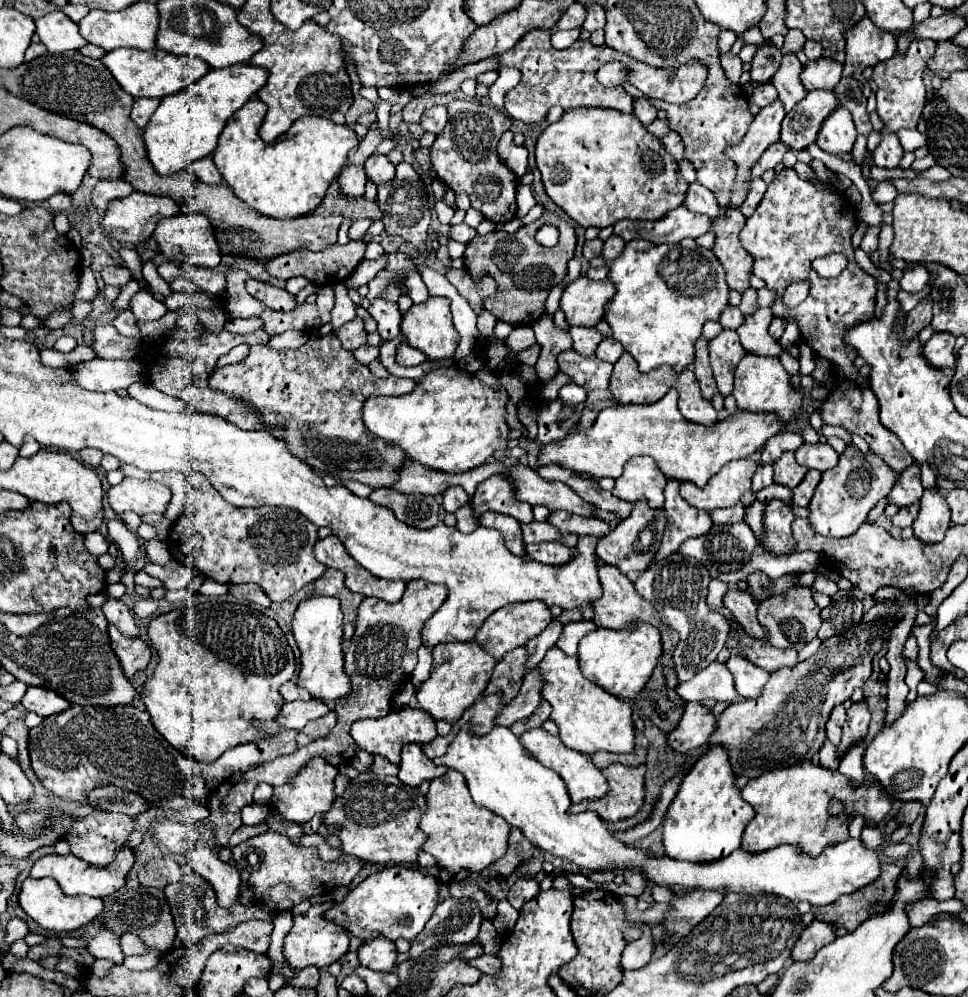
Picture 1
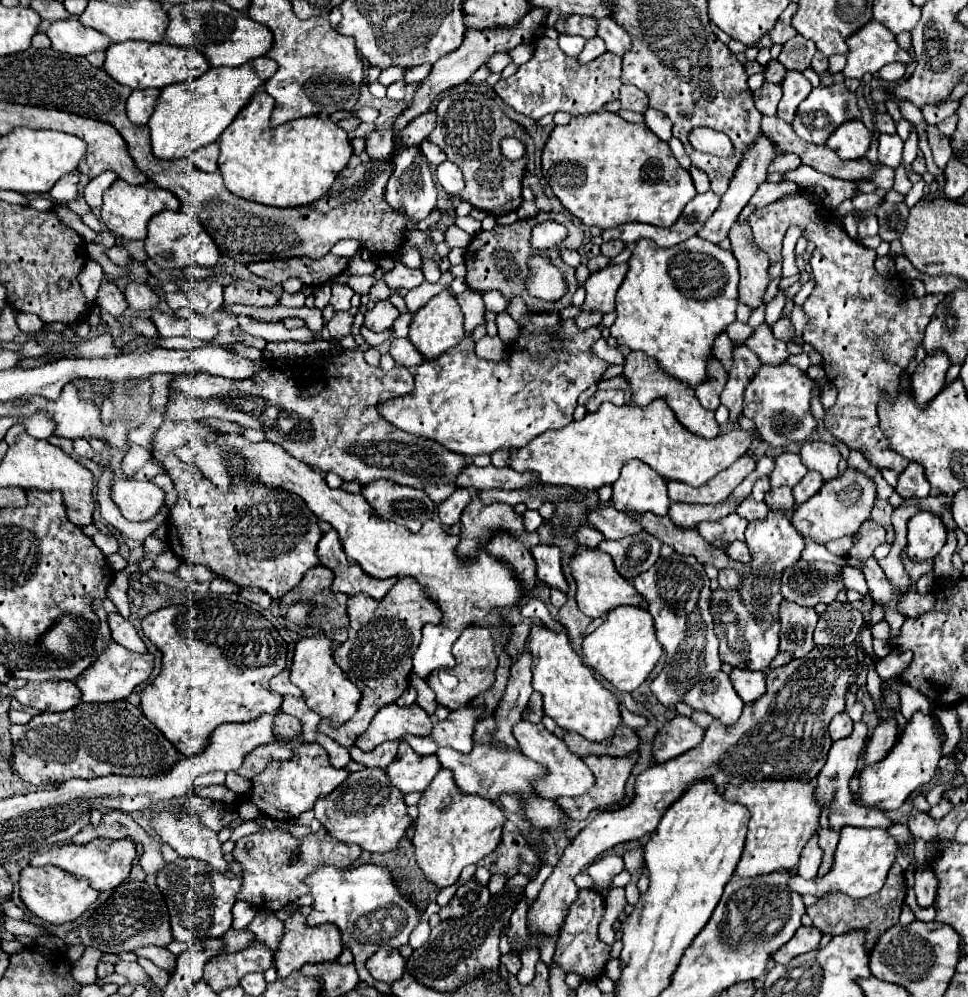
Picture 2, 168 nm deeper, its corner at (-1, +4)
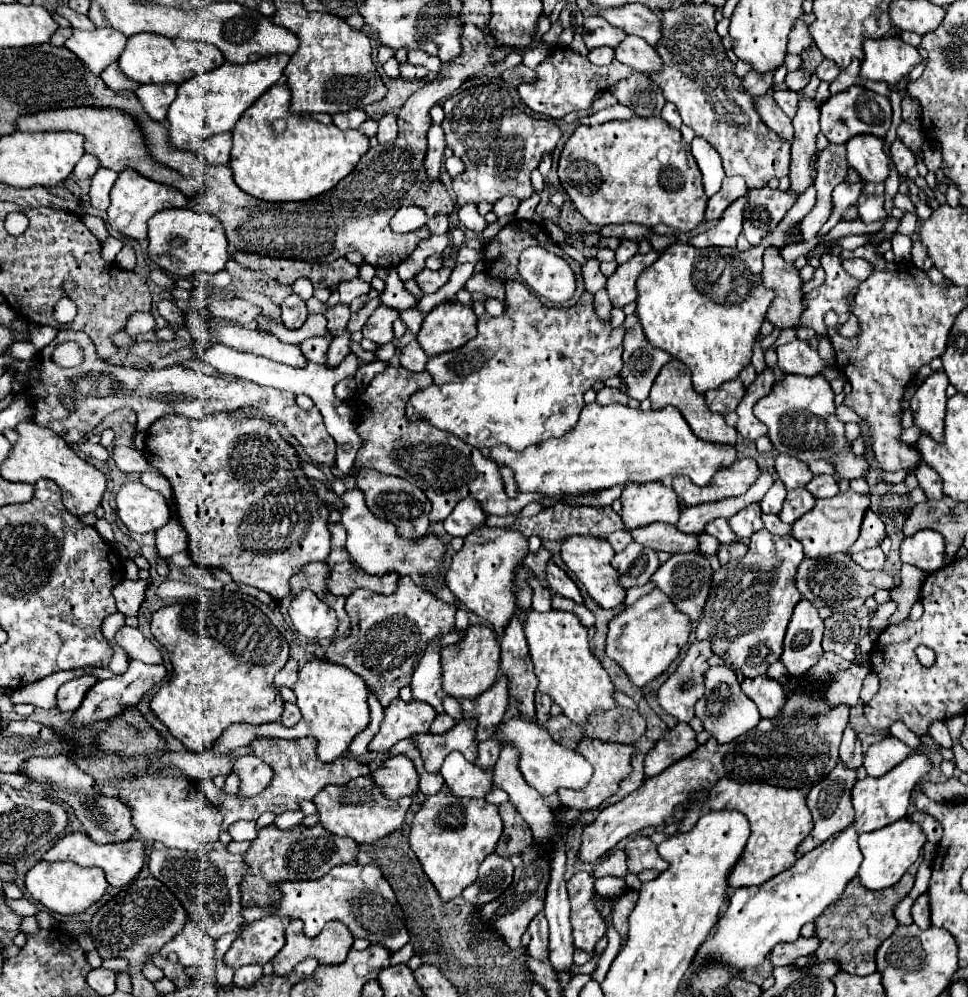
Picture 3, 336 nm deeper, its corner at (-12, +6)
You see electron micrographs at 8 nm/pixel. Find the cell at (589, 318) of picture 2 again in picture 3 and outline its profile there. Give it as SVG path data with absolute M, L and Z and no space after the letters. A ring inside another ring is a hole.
M601 289L601 291L597 291L595 293L595 311L597 311L597 315L601 317L601 319L605 319L605 321L609 321L611 319L611 301L609 301L609 297L607 297L607 291L605 289Z

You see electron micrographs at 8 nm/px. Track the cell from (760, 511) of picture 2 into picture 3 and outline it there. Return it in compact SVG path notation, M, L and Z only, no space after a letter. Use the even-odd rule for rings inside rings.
M763 515L763 523L765 523L765 529L771 531L773 535L787 535L791 531L791 527L783 523L777 515Z

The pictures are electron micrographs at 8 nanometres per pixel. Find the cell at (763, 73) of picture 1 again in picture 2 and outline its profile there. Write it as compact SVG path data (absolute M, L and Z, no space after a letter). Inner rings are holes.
M772 59L772 61L768 61L768 65L764 67L764 81L768 81L768 83L780 83L782 81L782 77L784 77L784 73L786 73L786 69L784 69L784 65L780 63L780 61L776 61L776 59Z

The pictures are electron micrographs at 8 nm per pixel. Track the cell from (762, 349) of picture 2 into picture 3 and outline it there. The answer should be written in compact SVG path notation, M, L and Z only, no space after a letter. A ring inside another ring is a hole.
M799 339L777 347L777 357L779 357L779 367L785 373L793 373L793 375L819 375L823 373L829 363L825 363L817 349L813 349L809 343L803 343Z

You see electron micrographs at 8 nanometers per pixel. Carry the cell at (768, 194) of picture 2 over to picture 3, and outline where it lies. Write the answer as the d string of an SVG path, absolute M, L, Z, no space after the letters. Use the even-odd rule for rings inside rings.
M749 189L747 203L743 209L743 235L751 245L761 243L761 239L771 233L783 215L793 207L795 195L783 193L779 189Z

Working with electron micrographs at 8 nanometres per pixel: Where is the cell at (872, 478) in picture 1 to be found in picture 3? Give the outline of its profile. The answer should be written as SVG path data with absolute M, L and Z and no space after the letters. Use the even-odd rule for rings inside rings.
M849 489L845 493L839 493L831 499L817 499L815 507L793 523L791 535L797 541L801 541L803 553L811 559L833 555L833 553L839 553L839 551L847 553L849 547L859 537L861 521L863 521L863 515L865 515L867 507L869 507L869 495L859 495L853 489Z

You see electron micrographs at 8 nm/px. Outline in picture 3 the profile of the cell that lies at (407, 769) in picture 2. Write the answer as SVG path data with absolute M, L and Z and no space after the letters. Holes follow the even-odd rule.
M395 755L385 759L373 773L371 779L379 785L381 793L387 799L399 799L405 795L413 795L419 787L419 777L415 765L405 755Z

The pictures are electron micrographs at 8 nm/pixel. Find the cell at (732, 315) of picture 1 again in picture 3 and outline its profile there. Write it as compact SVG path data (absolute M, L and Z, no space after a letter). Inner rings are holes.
M761 337L757 339L757 343L755 343L755 349L753 349L753 359L751 359L751 365L757 369L757 375L759 373L763 373L763 369L765 369L765 359L763 359L763 349L761 349L761 345L759 345L759 341L761 341Z

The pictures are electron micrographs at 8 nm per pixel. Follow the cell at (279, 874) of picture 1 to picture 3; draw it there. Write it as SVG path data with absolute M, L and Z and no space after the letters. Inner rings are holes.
M319 823L305 827L297 825L293 829L277 829L275 825L263 827L255 841L251 841L251 847L247 849L243 861L247 861L247 867L251 873L243 877L241 885L241 905L243 907L263 907L279 899L275 883L281 881L305 881L305 879L319 879L335 865L353 863L357 857L357 843L345 837L335 837L333 833L327 833Z

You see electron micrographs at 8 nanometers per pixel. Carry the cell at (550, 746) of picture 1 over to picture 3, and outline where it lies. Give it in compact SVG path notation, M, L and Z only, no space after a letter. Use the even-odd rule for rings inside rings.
M511 717L503 723L499 723L495 739L501 745L509 743L511 747L515 747L519 751L519 769L521 769L523 779L527 781L527 785L531 785L543 797L555 793L559 787L583 789L593 775L593 767L589 765L587 759L583 759L577 751L555 743L543 727L533 725L531 721L523 721L521 717Z

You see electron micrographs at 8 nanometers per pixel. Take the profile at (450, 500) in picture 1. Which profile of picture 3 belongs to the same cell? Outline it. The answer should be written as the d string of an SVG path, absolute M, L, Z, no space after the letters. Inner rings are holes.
M473 499L459 501L457 507L451 511L451 515L443 521L445 531L451 537L463 537L463 539L483 525L485 525L485 513Z

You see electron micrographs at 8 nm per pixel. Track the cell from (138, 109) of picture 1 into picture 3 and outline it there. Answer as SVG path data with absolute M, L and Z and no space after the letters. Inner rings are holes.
M161 83L161 85L141 85L137 89L137 97L145 109L145 113L153 121L165 121L167 109L173 103L177 95L177 85L175 83Z

